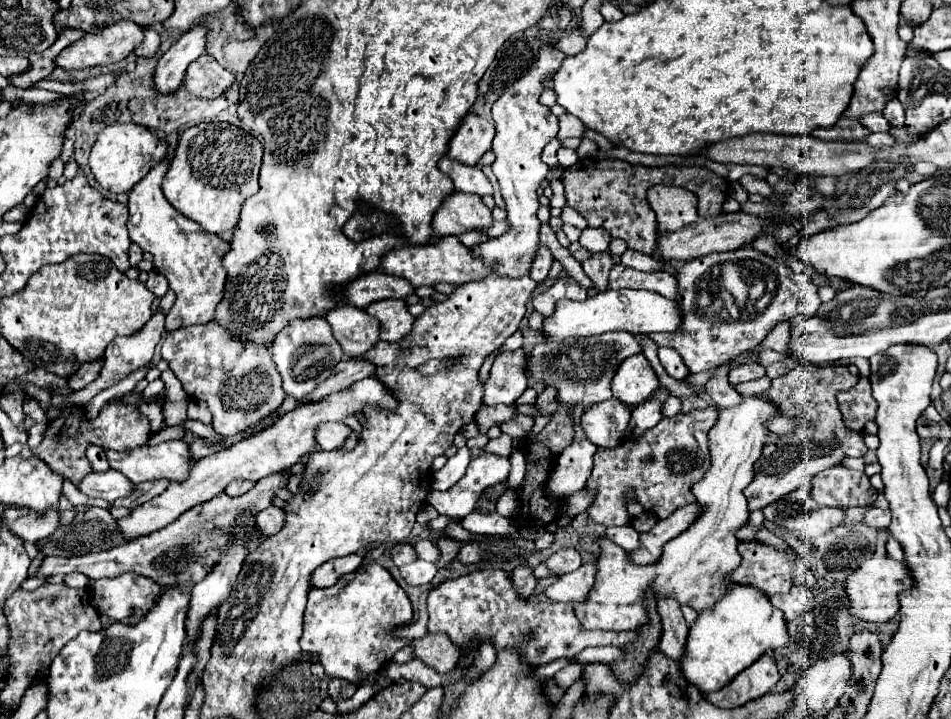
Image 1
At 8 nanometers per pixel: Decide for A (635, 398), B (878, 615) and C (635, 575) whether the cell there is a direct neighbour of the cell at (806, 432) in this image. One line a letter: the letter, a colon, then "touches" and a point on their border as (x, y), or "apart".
A: apart
B: apart
C: touches (752, 479)

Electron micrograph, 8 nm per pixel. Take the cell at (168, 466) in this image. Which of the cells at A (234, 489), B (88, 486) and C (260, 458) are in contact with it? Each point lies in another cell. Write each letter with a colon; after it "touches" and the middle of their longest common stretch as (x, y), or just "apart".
A: apart
B: touches (123, 475)
C: touches (187, 477)

